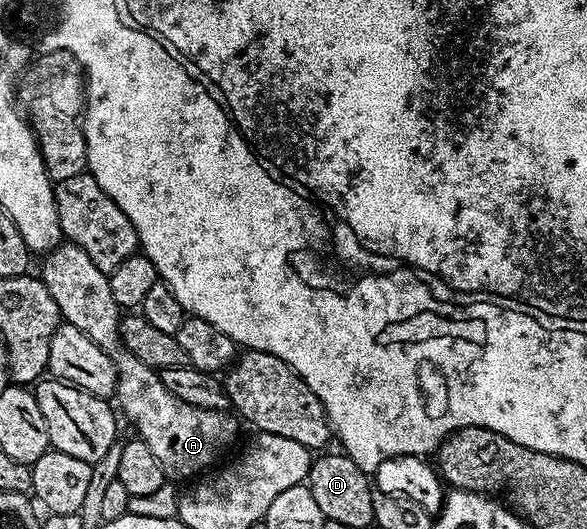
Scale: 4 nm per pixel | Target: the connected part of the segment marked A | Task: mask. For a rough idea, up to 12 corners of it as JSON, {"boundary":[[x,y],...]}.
{"boundary":[[80,246],[42,262],[62,321],[117,368],[114,397],[164,479],[210,471],[240,419],[193,408],[123,347],[109,277]]}

